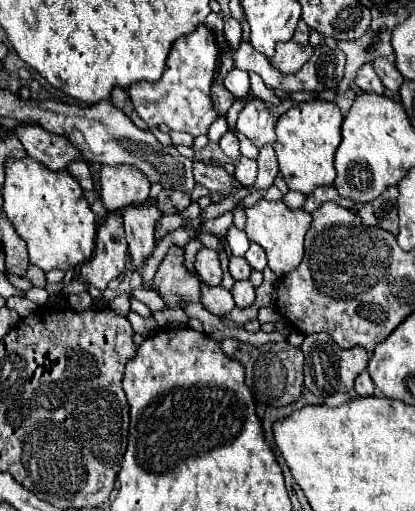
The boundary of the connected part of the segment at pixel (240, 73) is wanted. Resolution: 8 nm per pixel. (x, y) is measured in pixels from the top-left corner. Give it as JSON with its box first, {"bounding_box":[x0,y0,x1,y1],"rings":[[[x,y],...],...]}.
{"bounding_box":[223,67,251,97],"rings":[[[233,67],[233,69],[225,75],[223,83],[225,83],[225,87],[227,87],[235,97],[243,97],[245,93],[251,91],[251,89],[249,89],[249,75],[247,75],[243,69],[237,69],[237,67]]]}

